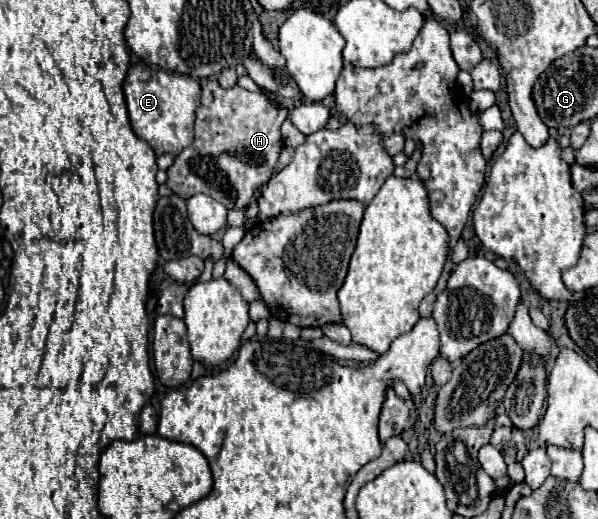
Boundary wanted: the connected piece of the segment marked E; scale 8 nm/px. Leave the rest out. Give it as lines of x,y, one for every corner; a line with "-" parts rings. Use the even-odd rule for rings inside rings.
136,64
128,70
124,80
124,96
134,134
146,140
158,156
166,152
178,154
192,142
194,110
200,104
200,84
194,78

